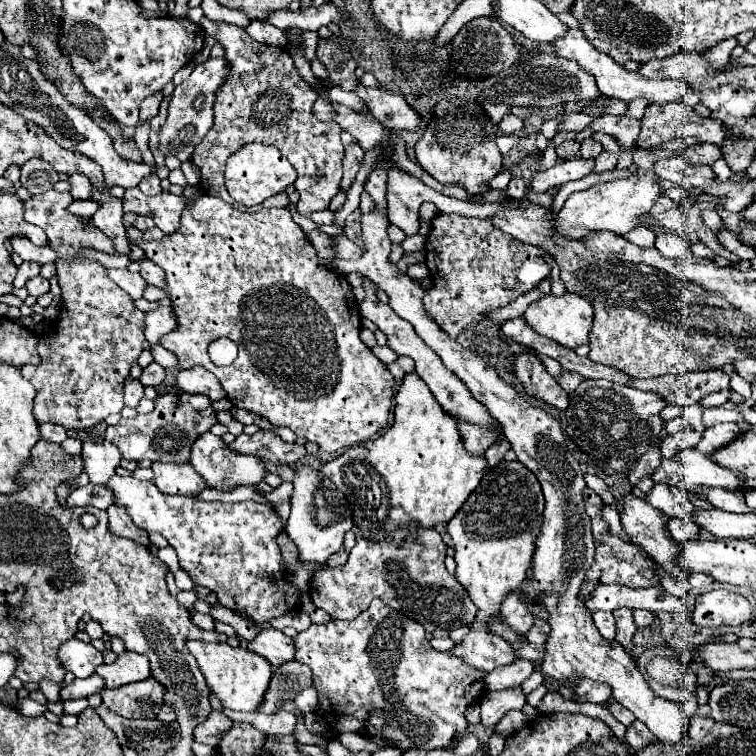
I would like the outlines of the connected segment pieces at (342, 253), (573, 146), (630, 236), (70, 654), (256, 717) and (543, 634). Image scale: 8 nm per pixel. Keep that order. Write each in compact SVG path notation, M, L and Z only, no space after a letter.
M344 234L342 236L334 236L334 242L336 242L336 248L334 248L334 256L336 258L342 258L342 260L358 260L364 254L362 248L358 248Z
M566 140L566 142L556 146L556 154L560 158L576 158L578 150L580 150L580 144L576 140Z
M640 225L623 237L641 248L652 248L654 247L656 235L651 230Z
M70 638L64 646L60 646L60 660L68 672L72 672L76 678L88 678L96 672L96 666L100 666L102 654L82 640Z
M224 710L224 714L234 722L246 722L260 730L262 734L292 734L296 726L296 718L290 712L276 712L276 714L264 714L264 712L234 712Z
M536 620L536 624L530 628L530 632L526 634L526 638L532 642L532 644L546 644L550 636L550 624L544 622L544 620Z

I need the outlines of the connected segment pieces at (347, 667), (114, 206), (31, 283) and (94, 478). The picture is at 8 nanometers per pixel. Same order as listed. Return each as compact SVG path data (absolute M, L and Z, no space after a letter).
M378 598L354 622L330 620L328 624L312 624L308 630L298 632L294 636L294 646L296 660L308 664L312 670L312 688L318 690L316 714L322 716L334 738L342 732L366 734L370 714L374 710L382 710L386 714L386 726L382 726L382 730L374 730L374 738L388 740L390 746L400 750L450 748L468 728L464 718L466 708L480 702L480 696L486 690L486 672L468 666L454 654L436 652L428 644L424 628L418 622L390 610L390 606Z
M94 190L92 200L100 204L98 212L92 216L92 224L112 240L116 254L130 254L130 242L122 222L122 200L114 200L110 192L102 194L98 190Z
M36 276L36 278L32 278L32 280L28 280L28 282L26 282L26 290L28 290L28 294L30 294L30 296L38 298L38 296L42 296L42 294L46 294L46 292L50 290L50 284L48 284L48 280L46 280L46 278Z
M86 440L82 448L84 472L88 474L90 484L106 484L120 466L122 454L108 440Z

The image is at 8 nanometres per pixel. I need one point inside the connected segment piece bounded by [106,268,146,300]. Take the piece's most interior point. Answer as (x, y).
(132, 282)

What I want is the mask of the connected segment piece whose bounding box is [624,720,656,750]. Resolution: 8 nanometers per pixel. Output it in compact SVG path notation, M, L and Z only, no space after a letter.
M634 720L628 728L626 728L626 742L634 748L634 750L640 750L644 748L646 744L650 744L656 736L650 734L650 730L640 722L640 720Z

